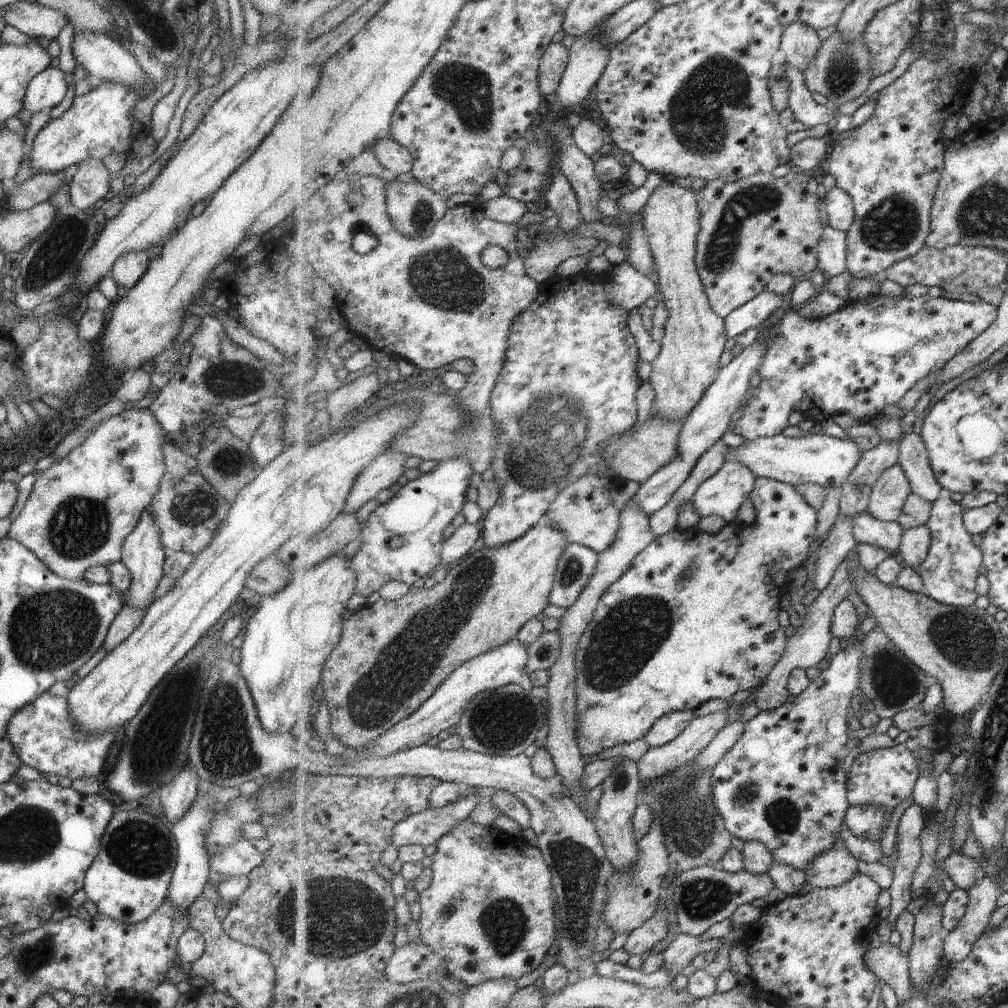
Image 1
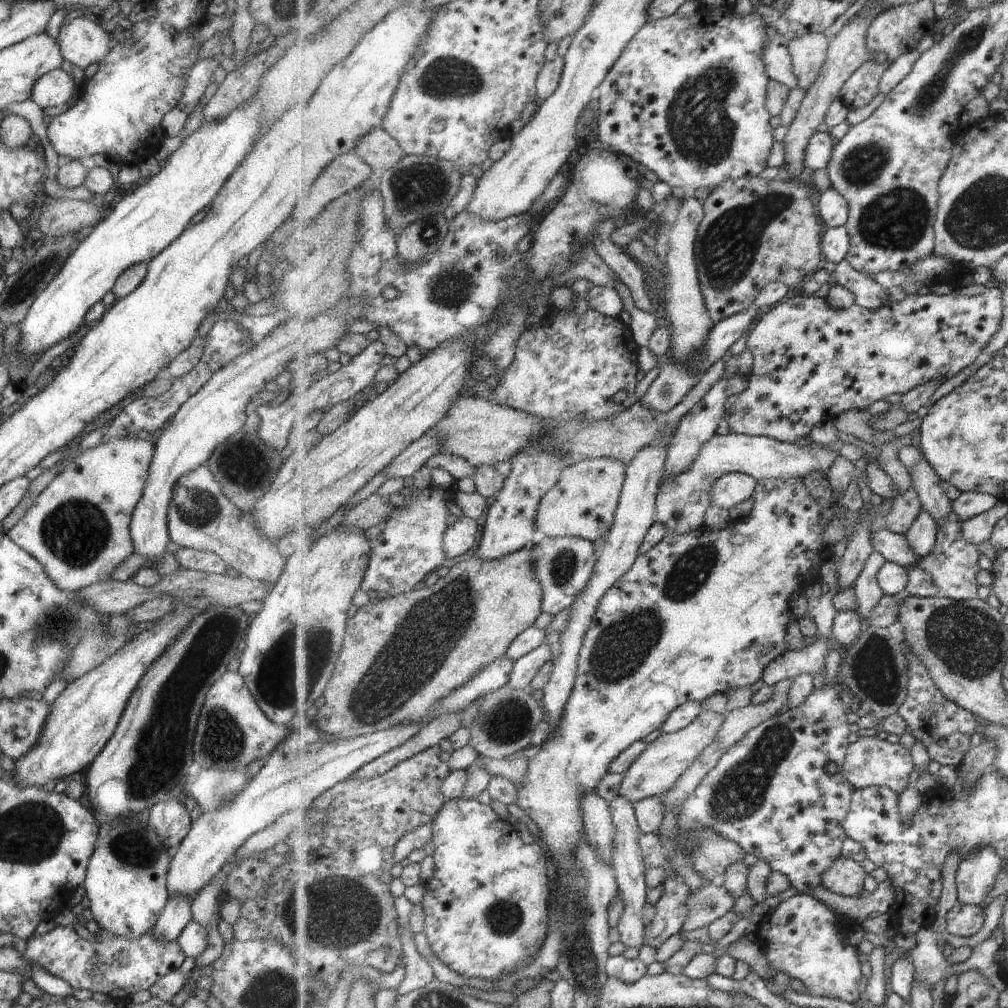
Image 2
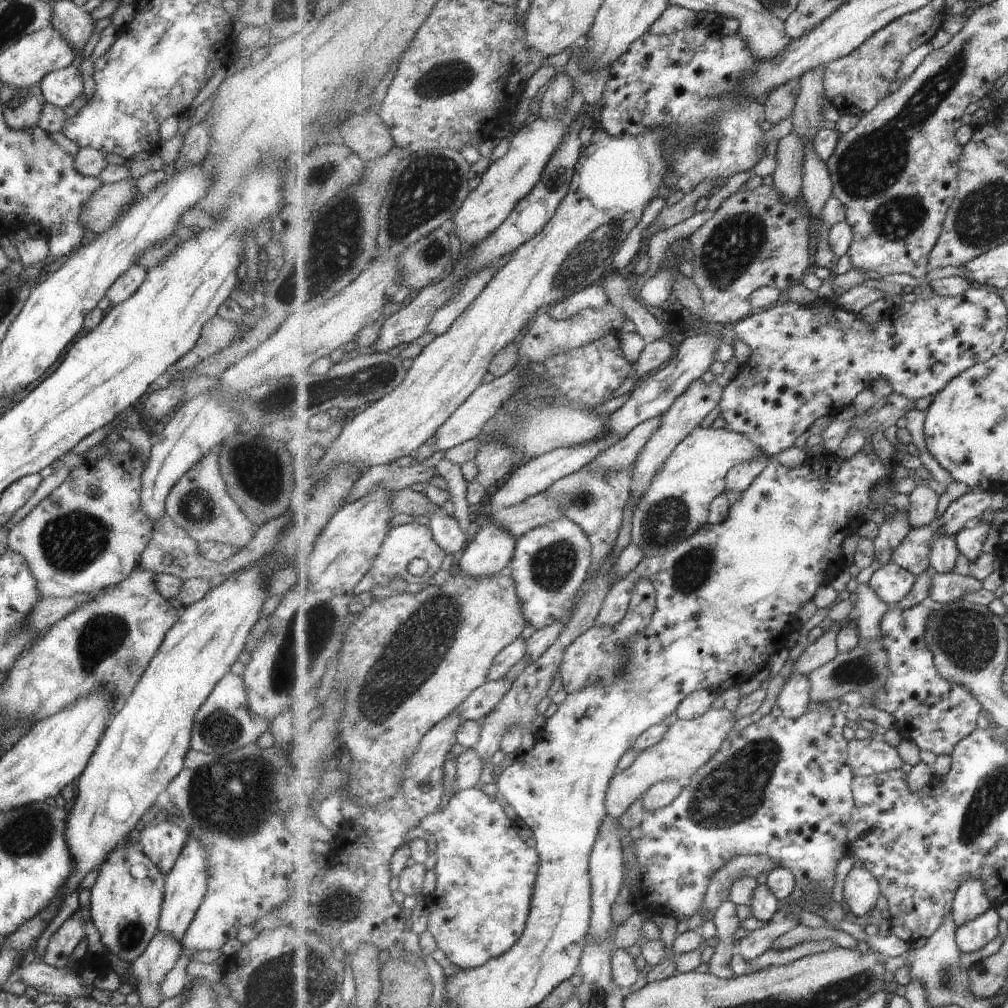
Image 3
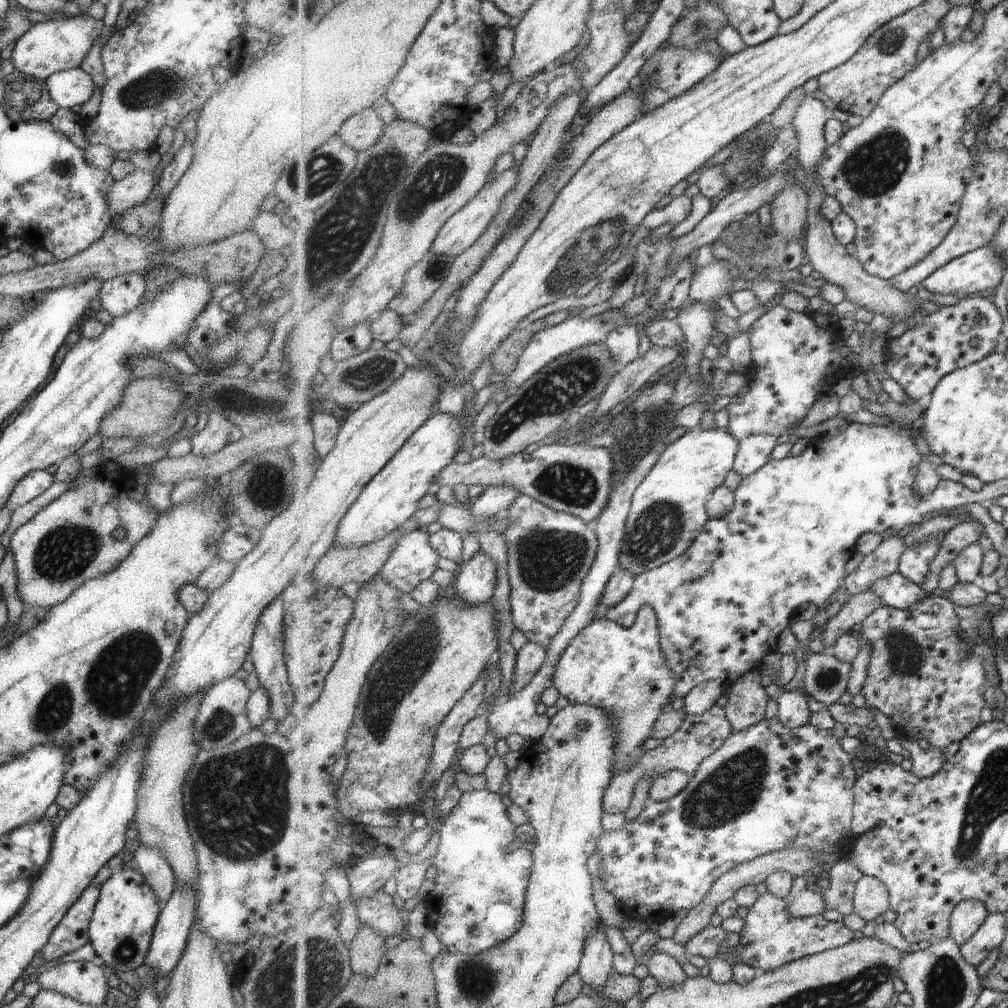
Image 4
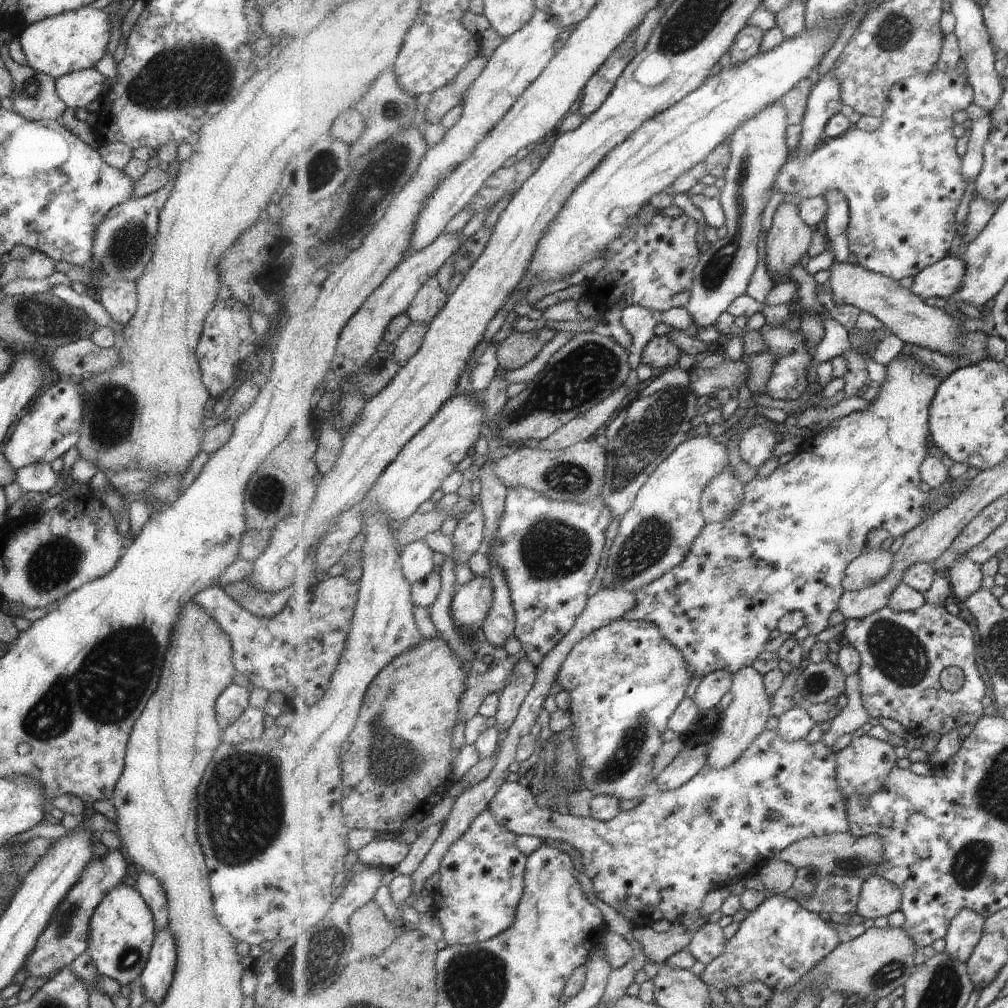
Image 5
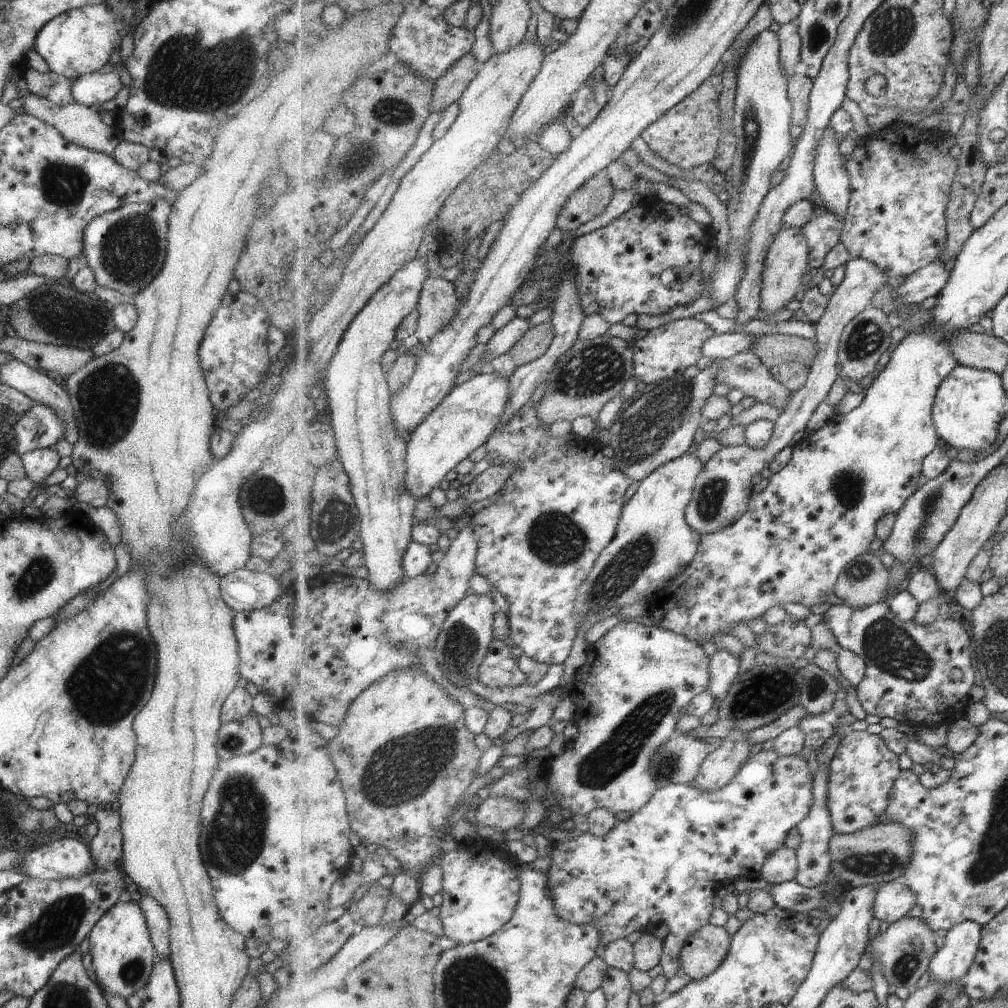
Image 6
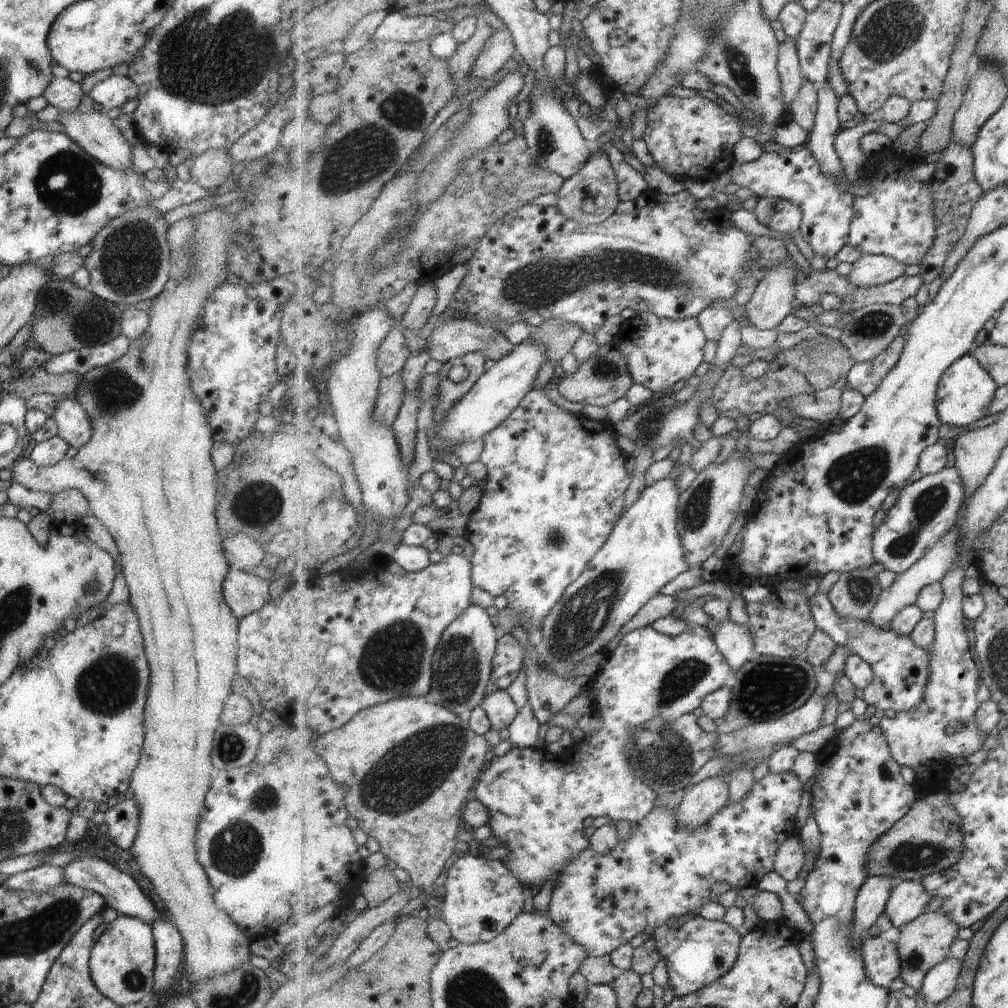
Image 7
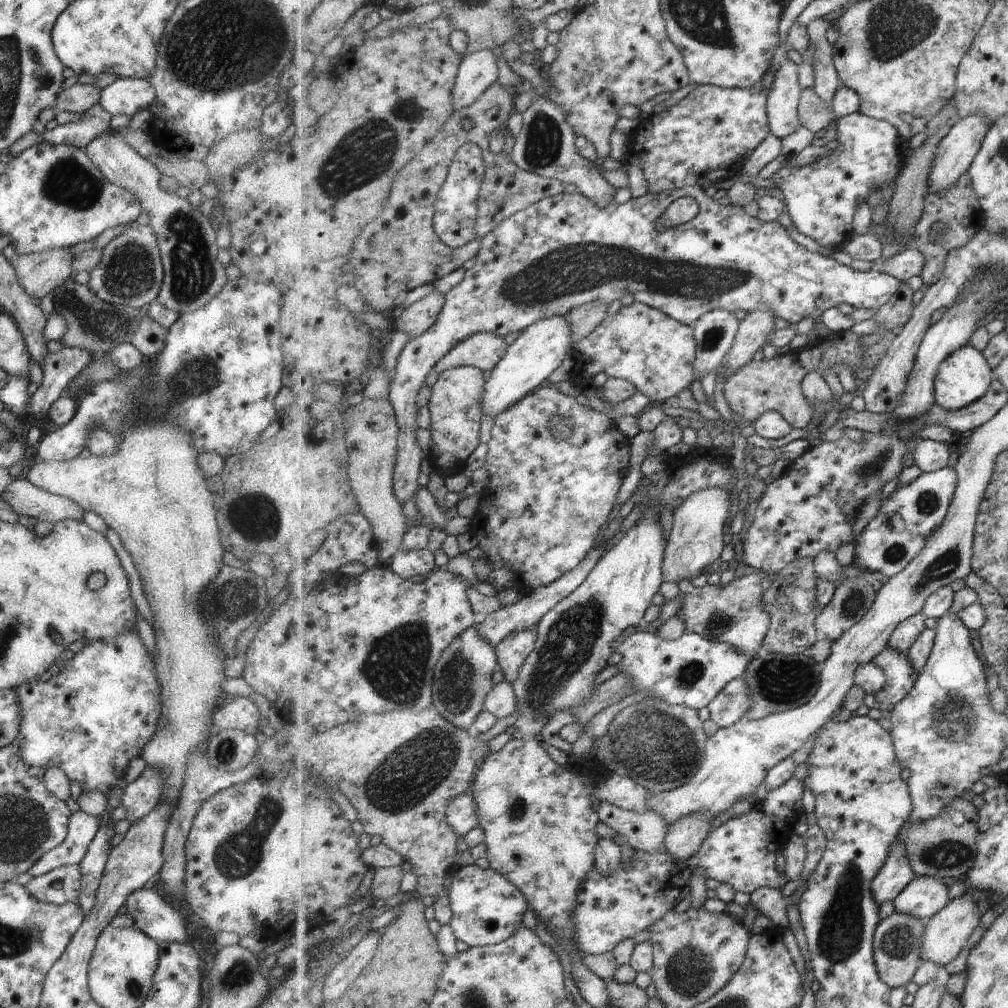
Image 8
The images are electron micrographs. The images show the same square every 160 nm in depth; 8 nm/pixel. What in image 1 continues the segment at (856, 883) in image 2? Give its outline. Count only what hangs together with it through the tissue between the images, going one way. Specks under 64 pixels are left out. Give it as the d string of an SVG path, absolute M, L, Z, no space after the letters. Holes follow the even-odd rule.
M838 838L833 849L820 855L805 871L809 884L816 889L836 889L859 873L859 859Z

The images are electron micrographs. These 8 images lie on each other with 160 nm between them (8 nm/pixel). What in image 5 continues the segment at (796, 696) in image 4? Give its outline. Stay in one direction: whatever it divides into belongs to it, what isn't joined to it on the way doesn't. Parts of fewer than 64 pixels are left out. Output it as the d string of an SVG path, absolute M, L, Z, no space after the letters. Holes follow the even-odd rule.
M805 705L791 706L780 715L779 720L779 734L791 742L807 738L816 724L815 718L809 714Z

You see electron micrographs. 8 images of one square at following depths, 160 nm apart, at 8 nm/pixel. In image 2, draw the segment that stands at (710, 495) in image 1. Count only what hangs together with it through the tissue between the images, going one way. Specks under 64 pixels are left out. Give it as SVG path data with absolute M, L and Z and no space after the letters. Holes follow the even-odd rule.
M729 473L721 477L712 491L713 505L733 508L754 495L758 480L747 473Z

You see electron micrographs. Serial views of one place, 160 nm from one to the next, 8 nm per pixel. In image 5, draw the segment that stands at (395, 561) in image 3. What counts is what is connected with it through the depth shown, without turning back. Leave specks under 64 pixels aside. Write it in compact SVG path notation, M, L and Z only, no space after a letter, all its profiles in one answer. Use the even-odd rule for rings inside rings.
M425 540L413 542L400 552L399 564L409 584L421 582L437 570L433 556L435 552Z

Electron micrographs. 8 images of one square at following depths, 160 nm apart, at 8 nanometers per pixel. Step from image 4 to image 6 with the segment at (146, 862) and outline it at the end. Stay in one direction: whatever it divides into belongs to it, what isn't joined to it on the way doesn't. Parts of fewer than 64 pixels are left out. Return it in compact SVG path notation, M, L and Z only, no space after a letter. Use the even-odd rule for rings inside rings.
M149 894L141 896L138 904L143 912L143 917L146 919L154 954L161 956L161 958L168 958L168 919L163 906L159 906Z

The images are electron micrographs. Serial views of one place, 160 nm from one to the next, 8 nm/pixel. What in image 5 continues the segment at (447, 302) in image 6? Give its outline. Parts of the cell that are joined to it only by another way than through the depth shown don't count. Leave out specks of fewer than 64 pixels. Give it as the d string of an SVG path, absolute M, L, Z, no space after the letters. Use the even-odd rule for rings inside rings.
M436 276L429 278L411 304L406 314L412 322L425 322L430 324L445 309L448 296L439 286Z

